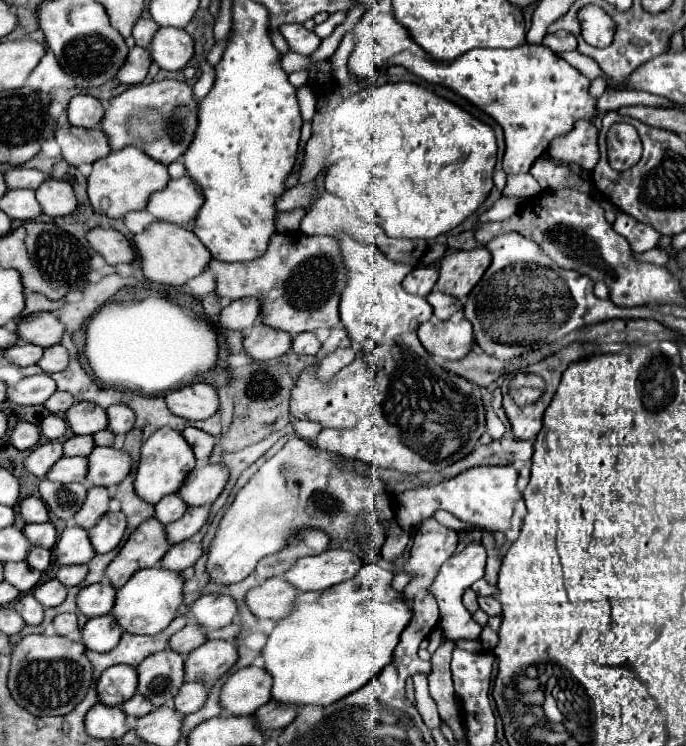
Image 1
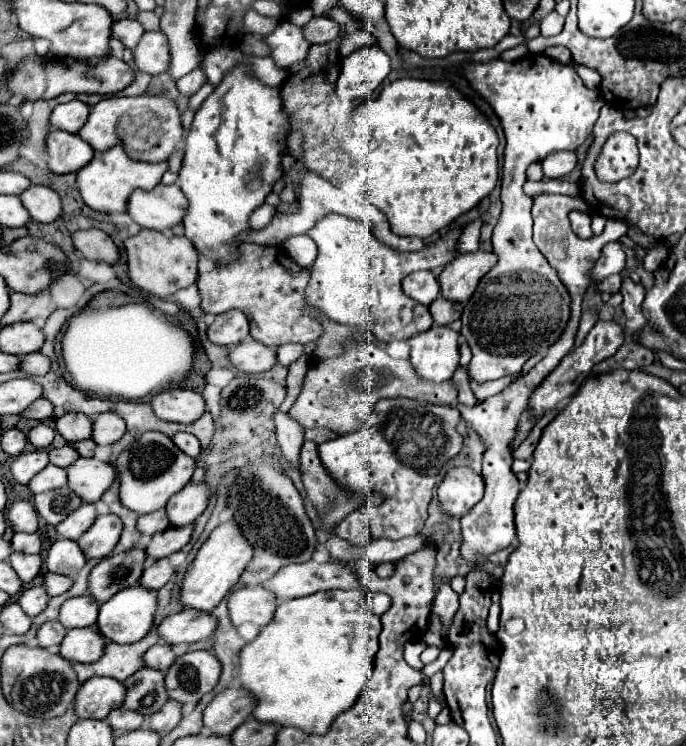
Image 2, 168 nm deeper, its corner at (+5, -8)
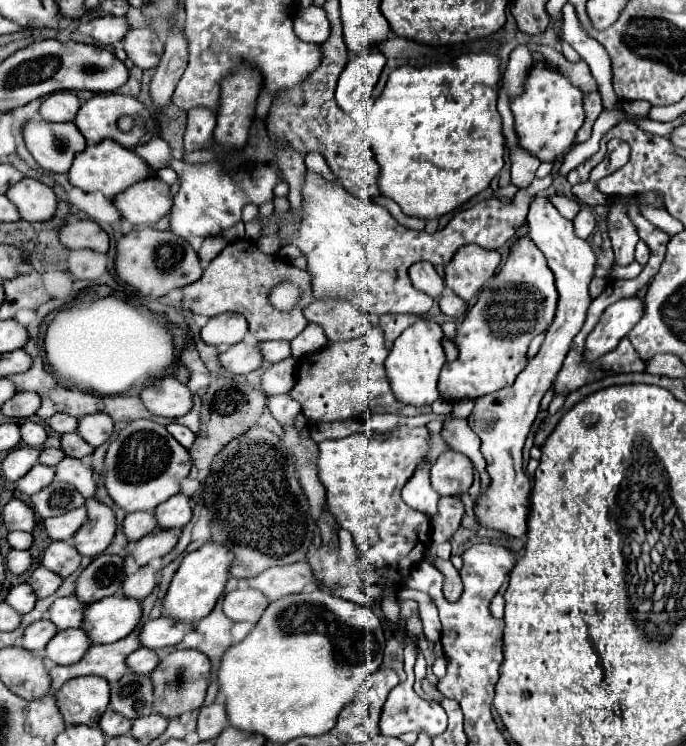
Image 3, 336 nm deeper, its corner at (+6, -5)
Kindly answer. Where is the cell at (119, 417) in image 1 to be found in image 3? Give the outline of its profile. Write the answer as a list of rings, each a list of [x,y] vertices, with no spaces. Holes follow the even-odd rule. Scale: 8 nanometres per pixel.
[[[95,413],[95,415],[85,415],[79,419],[77,433],[91,445],[99,447],[103,445],[111,435],[113,435],[113,421],[105,413]]]

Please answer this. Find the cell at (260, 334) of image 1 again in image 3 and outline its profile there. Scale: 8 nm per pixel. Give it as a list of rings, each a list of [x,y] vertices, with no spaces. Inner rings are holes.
[[[237,343],[237,345],[231,345],[225,353],[219,355],[219,363],[229,371],[229,373],[235,373],[235,375],[247,375],[255,369],[261,367],[263,363],[263,357],[261,357],[261,351],[257,345],[247,345],[247,343]]]

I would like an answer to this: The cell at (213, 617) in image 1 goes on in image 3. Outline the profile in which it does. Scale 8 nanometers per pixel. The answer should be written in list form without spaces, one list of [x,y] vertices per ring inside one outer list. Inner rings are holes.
[[[159,617],[159,619],[147,621],[143,625],[143,629],[141,629],[141,645],[147,647],[147,649],[153,649],[153,651],[159,651],[159,649],[165,649],[165,647],[173,647],[189,631],[193,631],[191,625]]]

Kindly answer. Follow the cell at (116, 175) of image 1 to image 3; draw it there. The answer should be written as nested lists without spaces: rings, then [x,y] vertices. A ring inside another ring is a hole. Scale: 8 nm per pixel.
[[[101,141],[97,145],[87,145],[83,153],[77,153],[71,169],[69,169],[69,183],[75,185],[85,193],[98,193],[107,199],[113,199],[117,193],[125,191],[129,185],[143,181],[149,177],[147,163],[139,159],[131,149],[117,145],[117,141]]]

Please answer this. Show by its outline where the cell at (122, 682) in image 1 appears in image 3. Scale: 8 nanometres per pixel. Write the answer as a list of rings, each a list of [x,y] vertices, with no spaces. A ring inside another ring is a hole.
[[[101,677],[69,679],[55,695],[65,725],[97,727],[109,705],[109,683]]]

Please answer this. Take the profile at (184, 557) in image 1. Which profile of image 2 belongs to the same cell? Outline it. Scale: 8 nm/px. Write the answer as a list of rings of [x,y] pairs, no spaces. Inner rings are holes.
[[[160,558],[156,560],[152,566],[148,564],[142,578],[140,578],[140,584],[146,586],[146,588],[152,588],[152,590],[160,590],[166,582],[172,580],[174,576],[174,566],[170,564],[168,558]]]

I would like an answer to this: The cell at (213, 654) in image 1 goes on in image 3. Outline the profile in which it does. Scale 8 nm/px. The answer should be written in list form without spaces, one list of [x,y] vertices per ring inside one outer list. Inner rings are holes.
[[[185,649],[185,651],[173,651],[167,657],[161,659],[161,663],[153,669],[149,675],[153,681],[155,689],[155,701],[153,701],[153,711],[173,719],[179,717],[181,713],[189,713],[193,709],[199,709],[205,701],[205,691],[207,691],[207,677],[211,671],[209,657],[197,649]]]

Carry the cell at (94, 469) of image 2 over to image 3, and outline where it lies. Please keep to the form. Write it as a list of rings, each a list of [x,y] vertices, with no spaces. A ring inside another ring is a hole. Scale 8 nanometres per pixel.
[[[65,457],[63,461],[57,463],[55,467],[55,477],[59,481],[65,481],[65,483],[71,483],[79,489],[79,493],[89,499],[95,495],[95,477],[93,477],[93,469],[91,467],[85,467],[79,459],[73,459],[73,457]]]

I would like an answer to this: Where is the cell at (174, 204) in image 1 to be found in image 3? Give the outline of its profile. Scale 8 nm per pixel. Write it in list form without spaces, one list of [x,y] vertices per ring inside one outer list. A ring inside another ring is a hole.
[[[149,177],[119,193],[113,203],[123,219],[127,219],[129,223],[155,225],[161,217],[169,213],[173,199],[169,193],[169,185],[165,185],[157,177]]]

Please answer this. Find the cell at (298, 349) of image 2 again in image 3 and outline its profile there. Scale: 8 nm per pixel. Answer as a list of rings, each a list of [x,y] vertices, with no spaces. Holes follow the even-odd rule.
[[[263,341],[259,343],[259,349],[261,349],[263,359],[269,363],[277,363],[291,355],[291,347],[287,341]]]

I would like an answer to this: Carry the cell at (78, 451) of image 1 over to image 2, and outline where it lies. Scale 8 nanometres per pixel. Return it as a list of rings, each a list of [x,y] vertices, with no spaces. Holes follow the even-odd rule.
[[[64,446],[58,450],[50,450],[50,464],[60,466],[60,468],[68,468],[70,464],[74,464],[74,460],[78,458],[78,452],[74,452],[74,446]]]

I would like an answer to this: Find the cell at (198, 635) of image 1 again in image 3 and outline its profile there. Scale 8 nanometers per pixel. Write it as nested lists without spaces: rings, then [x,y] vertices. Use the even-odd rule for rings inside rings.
[[[141,647],[141,649],[133,651],[133,653],[125,659],[125,663],[127,663],[129,671],[149,675],[149,673],[159,665],[159,655],[157,655],[155,651],[151,651],[151,649]]]

